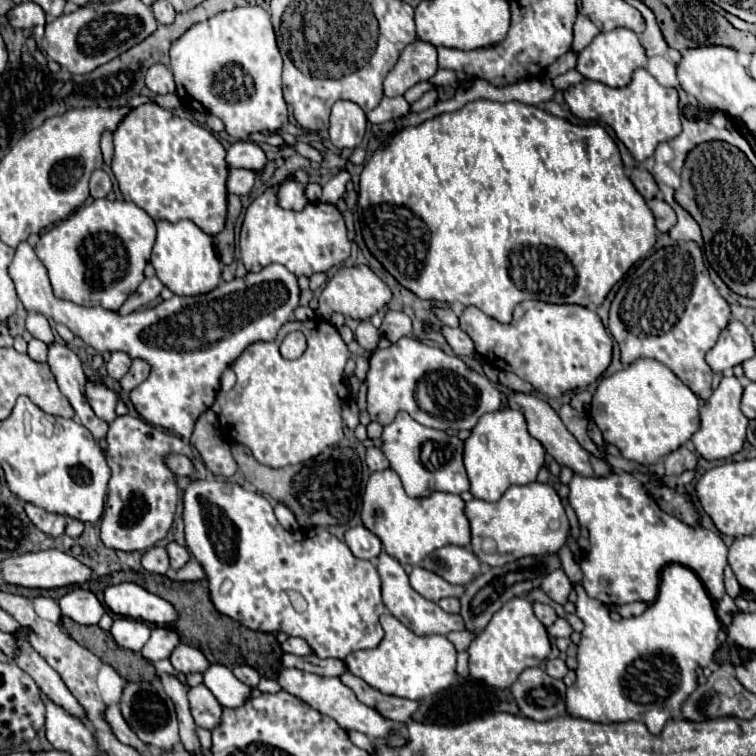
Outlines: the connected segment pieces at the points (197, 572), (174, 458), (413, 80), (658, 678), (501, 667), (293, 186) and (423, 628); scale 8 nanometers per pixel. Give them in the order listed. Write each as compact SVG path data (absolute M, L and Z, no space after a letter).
M191 560L191 562L187 562L187 566L183 566L183 570L177 570L175 580L181 580L181 582L185 582L185 580L201 580L203 576L205 576L205 572L203 572L201 564Z
M171 454L171 456L167 456L167 458L165 458L165 464L167 464L167 466L171 468L171 472L177 474L177 476L189 476L191 470L193 470L191 460L189 460L187 456L183 456L183 454Z
M415 40L401 52L395 68L387 74L383 82L385 96L405 94L411 86L429 80L435 72L437 72L437 48L431 46L429 42Z
M669 564L663 568L663 574L661 574L661 584L659 584L659 594L657 594L657 600L637 618L627 618L627 620L621 620L621 622L615 622L611 620L609 616L609 610L603 602L591 598L585 594L585 588L575 582L573 584L575 592L577 592L577 602L575 602L575 614L583 620L585 624L585 630L581 632L581 642L579 642L579 652L577 652L577 680L571 688L567 688L567 712L575 718L585 718L585 720L591 720L591 722L627 722L627 720L637 720L637 722L643 722L651 734L659 734L665 726L667 720L671 718L681 718L681 706L683 702L687 700L687 694L693 694L695 692L695 686L697 686L697 674L695 670L699 666L707 666L711 660L713 660L713 654L717 650L717 632L721 630L721 624L717 620L717 614L715 614L715 604L713 600L709 598L709 594L705 592L705 586L701 584L701 580L695 576L695 572L691 572L689 568L683 568L681 564Z
M513 598L493 614L487 628L469 644L467 654L471 678L493 688L511 688L523 670L547 660L551 654L551 642L545 626L535 618L531 602L527 598Z
M287 180L279 186L277 202L285 210L303 210L309 200L303 194L303 184L299 184L295 180Z
M387 552L379 554L379 562L377 562L377 572L381 576L381 594L383 594L383 604L387 606L387 610L399 620L403 622L411 632L419 634L419 636L431 636L431 634L449 634L453 630L465 630L463 626L463 618L461 614L447 614L445 610L441 610L435 602L423 598L419 592L415 592L409 584L409 576L403 570L403 566L391 558Z

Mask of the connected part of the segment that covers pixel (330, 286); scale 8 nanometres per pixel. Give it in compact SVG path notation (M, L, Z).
M353 266L353 268L341 268L335 272L335 276L327 282L325 290L319 296L319 308L317 318L329 320L331 314L339 312L343 316L349 316L353 320L369 320L377 310L381 310L391 300L391 292L387 284L371 272L369 266Z

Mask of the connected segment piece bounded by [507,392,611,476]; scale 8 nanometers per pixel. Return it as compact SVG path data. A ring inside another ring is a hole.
M511 392L507 394L507 402L509 402L509 408L513 410L519 410L523 416L525 416L525 422L527 422L527 430L533 438L537 438L543 448L559 462L559 464L565 464L569 466L575 474L581 474L581 476L591 476L591 470L595 476L609 476L611 474L611 468L605 460L599 460L595 456L591 456L587 450L583 450L579 446L579 442L575 440L575 436L565 428L565 424L561 422L561 418L557 416L557 412L543 400L539 400L537 396L533 394L523 394L523 392Z

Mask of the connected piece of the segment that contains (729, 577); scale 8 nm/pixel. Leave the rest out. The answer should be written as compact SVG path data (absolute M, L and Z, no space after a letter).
M729 566L725 568L725 590L727 590L727 594L729 594L731 598L735 598L735 596L741 592L741 586L737 584L735 574L731 572L731 568L729 568Z

